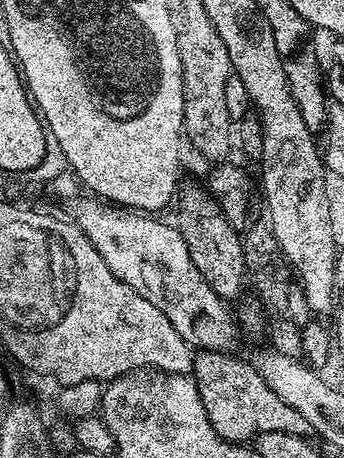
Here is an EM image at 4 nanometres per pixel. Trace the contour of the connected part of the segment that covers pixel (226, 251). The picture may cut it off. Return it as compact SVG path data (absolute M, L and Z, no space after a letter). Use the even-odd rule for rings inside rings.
M202 185L191 186L182 194L183 191L177 198L177 206L179 202L177 228L189 248L189 256L193 256L193 264L197 264L197 272L201 272L201 276L205 276L209 288L213 288L213 292L217 292L219 298L232 300L231 298L237 297L242 292L243 276L245 280L245 275L248 273L245 256L243 255L244 239L241 237L237 227L229 224L229 220L225 220L221 208L211 199L210 194L207 193Z

